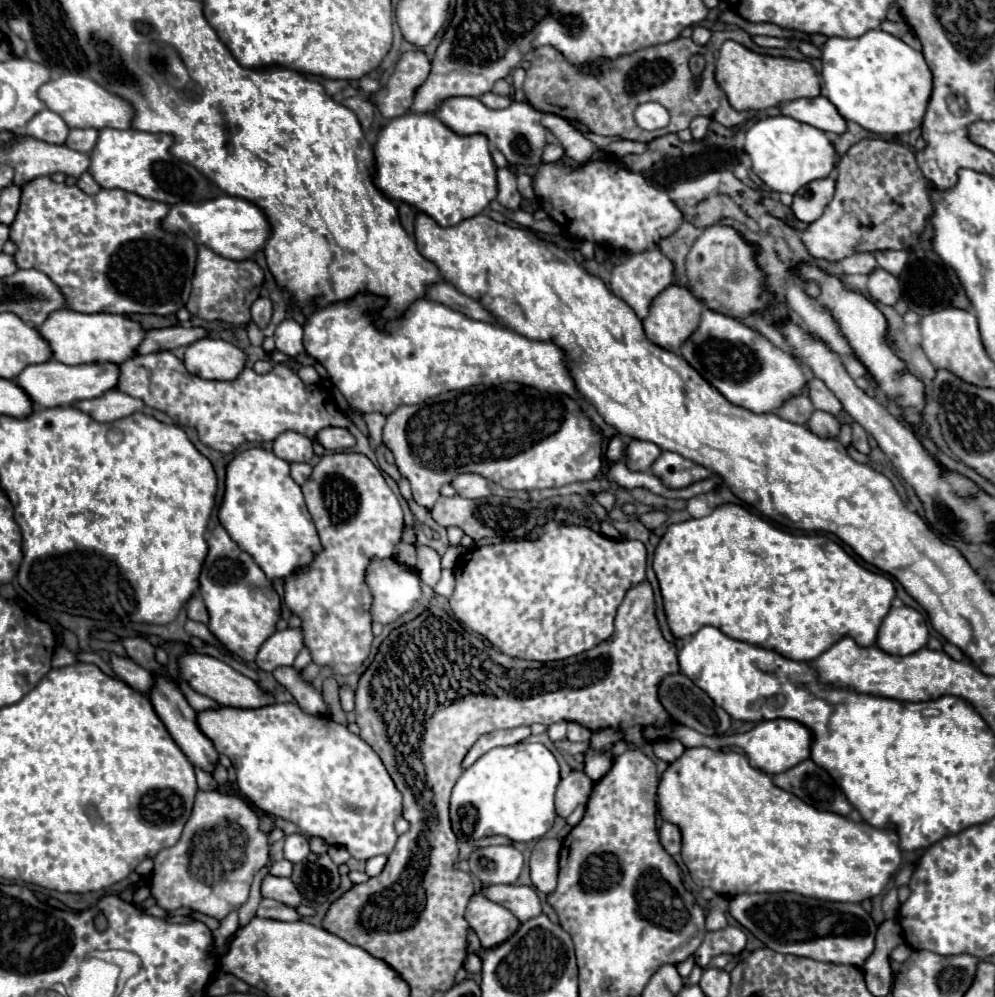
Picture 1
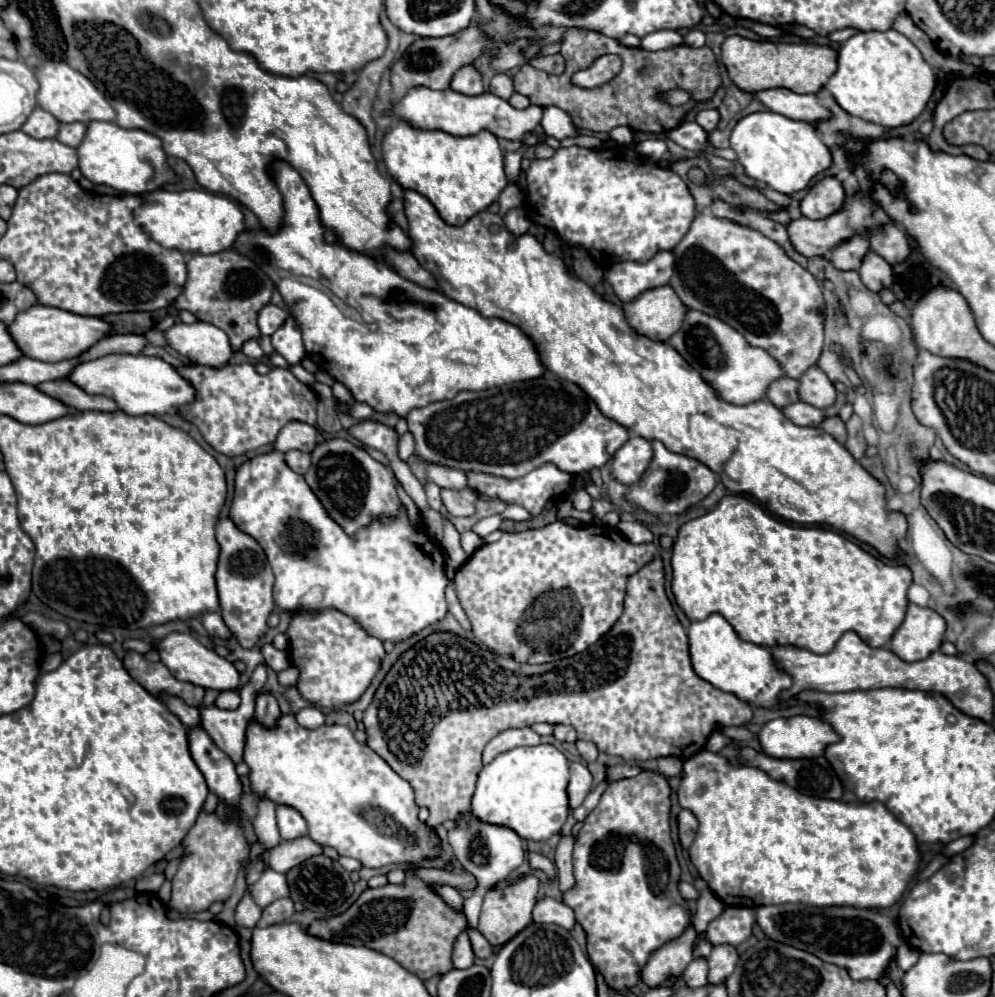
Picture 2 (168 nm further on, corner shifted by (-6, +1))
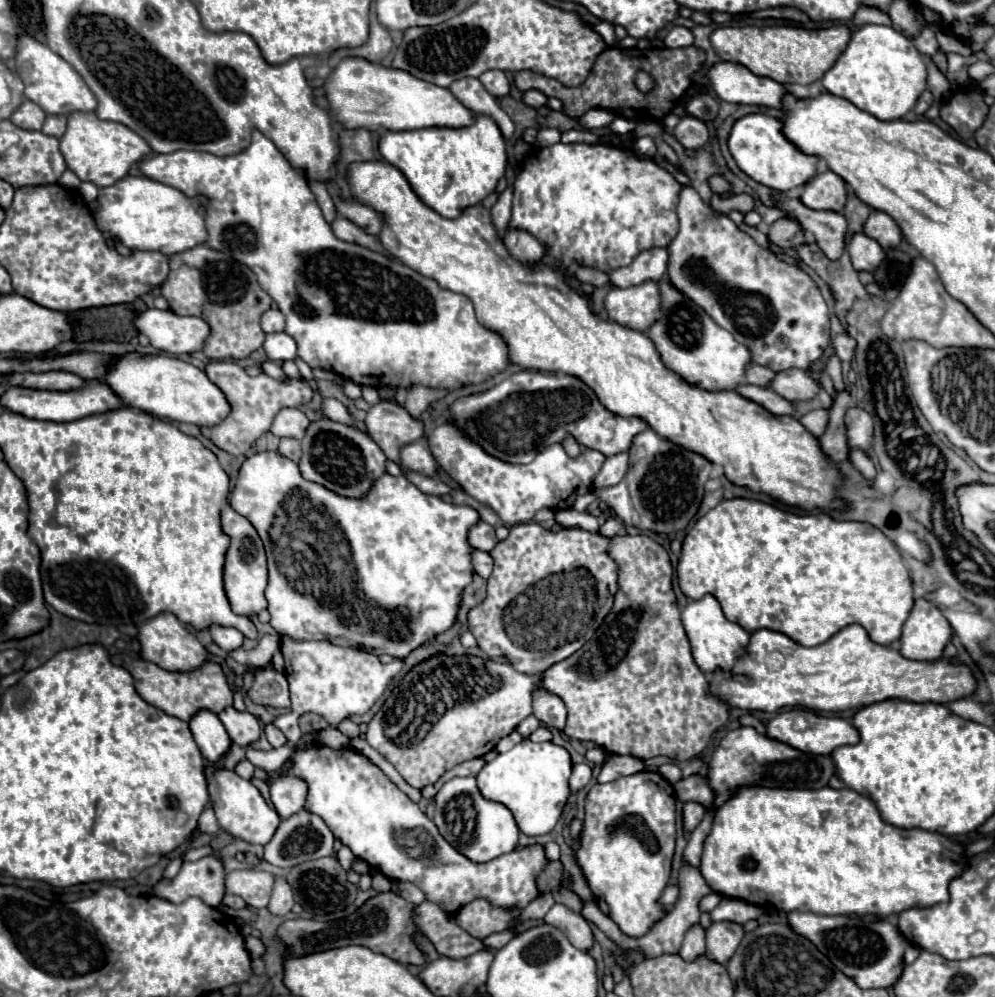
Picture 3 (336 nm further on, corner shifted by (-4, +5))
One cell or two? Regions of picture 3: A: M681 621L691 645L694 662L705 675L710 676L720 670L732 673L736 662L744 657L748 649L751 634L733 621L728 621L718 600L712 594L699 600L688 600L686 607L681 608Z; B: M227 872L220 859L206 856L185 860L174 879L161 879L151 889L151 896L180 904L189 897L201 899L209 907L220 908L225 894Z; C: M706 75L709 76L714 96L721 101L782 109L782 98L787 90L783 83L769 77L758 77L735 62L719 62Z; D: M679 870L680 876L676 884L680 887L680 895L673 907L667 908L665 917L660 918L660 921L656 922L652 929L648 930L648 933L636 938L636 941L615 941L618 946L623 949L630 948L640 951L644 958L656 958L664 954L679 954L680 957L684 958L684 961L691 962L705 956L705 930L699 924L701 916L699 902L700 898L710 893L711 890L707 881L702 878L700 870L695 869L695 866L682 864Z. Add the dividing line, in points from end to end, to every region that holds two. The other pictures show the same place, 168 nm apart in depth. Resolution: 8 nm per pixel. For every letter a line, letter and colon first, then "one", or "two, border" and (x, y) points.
A: one
B: one
C: one
D: two, border (698, 924), (694, 924), (684, 934), (679, 953)

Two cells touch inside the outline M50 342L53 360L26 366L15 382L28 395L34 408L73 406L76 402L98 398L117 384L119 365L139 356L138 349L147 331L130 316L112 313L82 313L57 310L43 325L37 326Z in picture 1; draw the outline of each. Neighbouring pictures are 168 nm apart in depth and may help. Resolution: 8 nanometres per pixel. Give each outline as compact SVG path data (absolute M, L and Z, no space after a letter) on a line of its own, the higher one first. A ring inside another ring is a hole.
M57 310L43 325L37 326L50 342L52 357L68 365L105 364L122 365L139 356L138 349L147 338L147 331L130 316L112 313L82 313L75 310Z
M54 358L49 362L26 366L18 374L15 382L28 395L34 408L50 409L73 406L82 400L98 398L107 390L113 390L117 384L118 375L119 365L117 364L68 365Z

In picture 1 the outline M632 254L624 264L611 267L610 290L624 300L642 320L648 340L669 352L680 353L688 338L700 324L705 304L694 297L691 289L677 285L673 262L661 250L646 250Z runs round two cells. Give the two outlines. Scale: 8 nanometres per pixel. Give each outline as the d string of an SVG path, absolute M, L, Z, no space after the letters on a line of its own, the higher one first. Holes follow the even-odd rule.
M646 250L646 252L637 253L632 254L624 264L611 267L610 290L612 294L624 300L640 320L644 320L650 313L650 306L654 298L675 282L675 266L661 250Z
M675 281L672 286L668 286L667 290L663 290L654 298L650 306L650 313L642 320L644 333L647 334L648 340L660 348L669 352L680 353L682 346L698 329L704 308L704 302L694 297L691 289L677 285Z

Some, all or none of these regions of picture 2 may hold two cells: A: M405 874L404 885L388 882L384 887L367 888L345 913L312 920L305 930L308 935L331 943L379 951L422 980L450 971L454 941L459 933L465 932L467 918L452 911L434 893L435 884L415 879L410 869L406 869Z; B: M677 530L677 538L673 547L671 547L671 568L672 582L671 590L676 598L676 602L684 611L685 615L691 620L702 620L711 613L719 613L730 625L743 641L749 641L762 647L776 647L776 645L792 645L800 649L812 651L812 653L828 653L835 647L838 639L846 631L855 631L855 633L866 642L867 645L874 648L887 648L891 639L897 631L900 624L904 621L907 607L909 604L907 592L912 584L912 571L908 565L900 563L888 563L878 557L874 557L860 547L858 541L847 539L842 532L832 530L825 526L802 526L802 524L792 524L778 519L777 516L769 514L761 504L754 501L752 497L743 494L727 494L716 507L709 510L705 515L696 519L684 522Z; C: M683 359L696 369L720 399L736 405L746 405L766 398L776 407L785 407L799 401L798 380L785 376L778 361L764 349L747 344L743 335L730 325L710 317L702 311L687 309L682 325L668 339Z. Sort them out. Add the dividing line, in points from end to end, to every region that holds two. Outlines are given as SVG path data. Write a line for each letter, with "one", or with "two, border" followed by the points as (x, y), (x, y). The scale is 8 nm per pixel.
A: one
B: one
C: two, border (783, 375), (773, 380), (765, 388), (765, 397)

